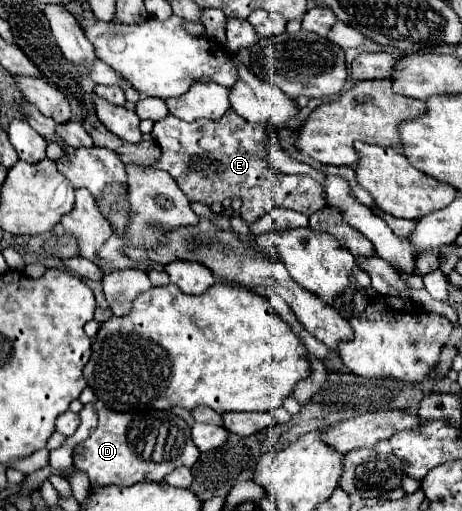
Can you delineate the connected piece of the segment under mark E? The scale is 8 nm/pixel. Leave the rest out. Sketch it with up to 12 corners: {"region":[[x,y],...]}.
{"region":[[232,109],[218,121],[166,115],[154,167],[190,201],[242,201],[254,223],[274,207],[312,215],[270,165],[266,129]]}

